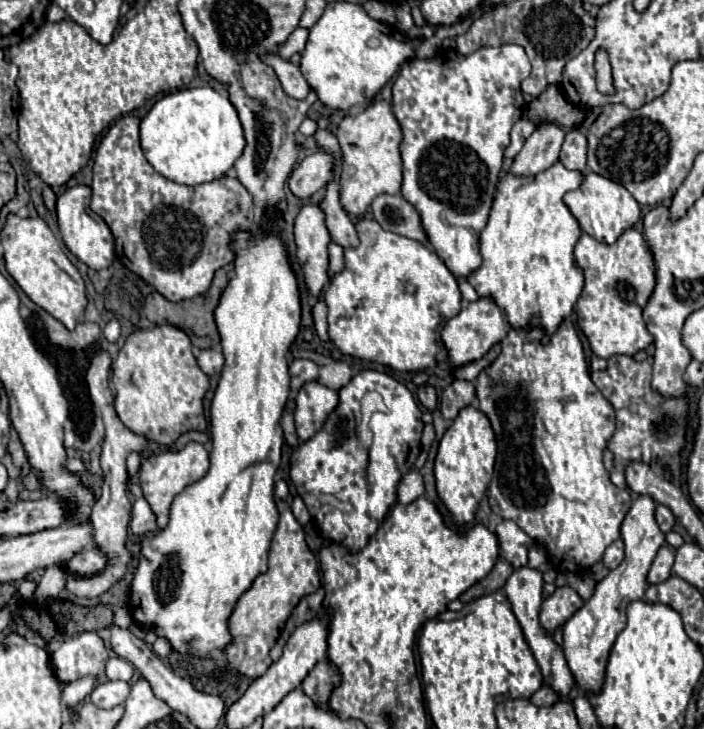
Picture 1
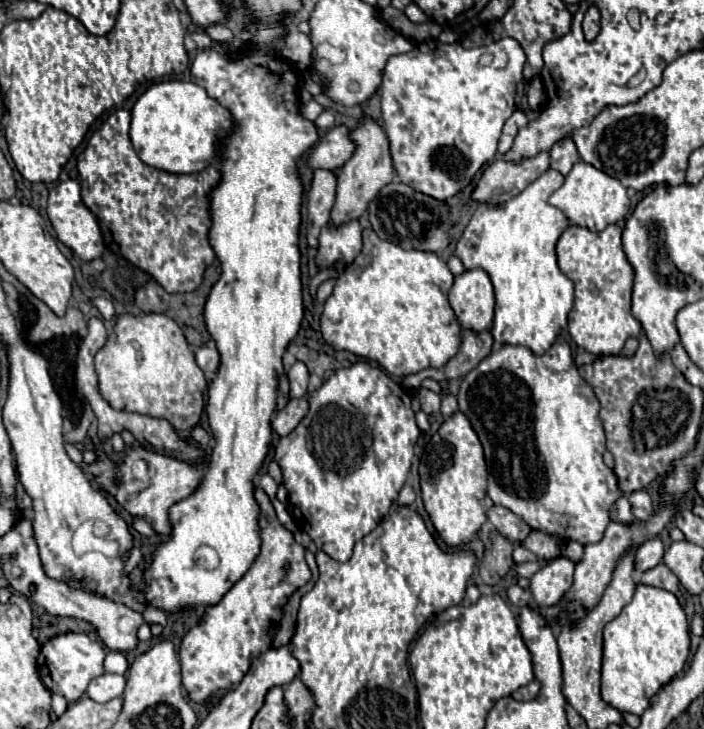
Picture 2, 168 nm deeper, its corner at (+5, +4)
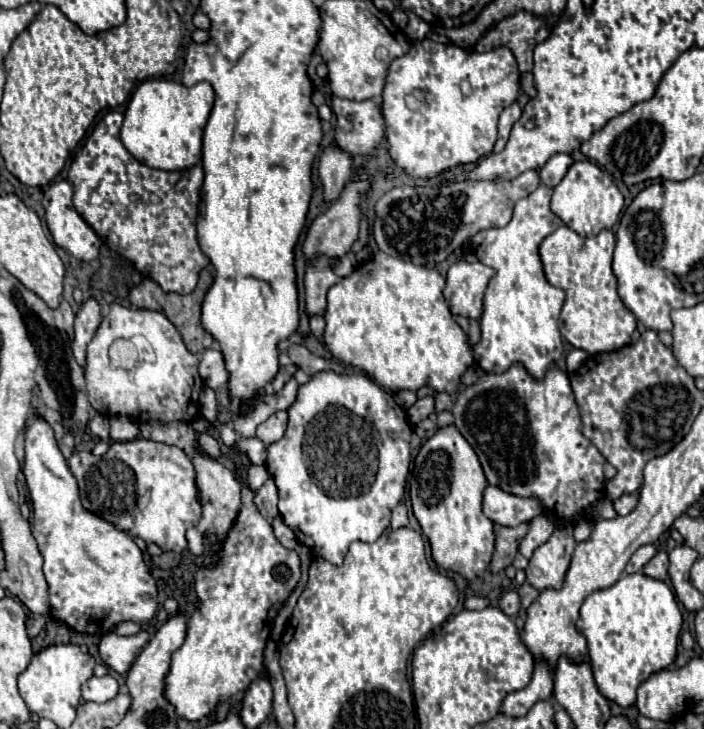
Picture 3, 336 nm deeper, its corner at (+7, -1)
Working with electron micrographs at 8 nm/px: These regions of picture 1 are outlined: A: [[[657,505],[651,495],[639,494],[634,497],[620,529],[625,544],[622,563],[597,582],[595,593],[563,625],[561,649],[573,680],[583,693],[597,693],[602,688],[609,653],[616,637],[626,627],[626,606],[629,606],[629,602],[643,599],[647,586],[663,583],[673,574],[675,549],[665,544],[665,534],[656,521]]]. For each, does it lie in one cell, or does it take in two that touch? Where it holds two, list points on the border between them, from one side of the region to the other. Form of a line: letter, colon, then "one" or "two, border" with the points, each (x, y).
A: two, border (665, 544), (657, 551), (647, 570), (646, 581), (649, 584)

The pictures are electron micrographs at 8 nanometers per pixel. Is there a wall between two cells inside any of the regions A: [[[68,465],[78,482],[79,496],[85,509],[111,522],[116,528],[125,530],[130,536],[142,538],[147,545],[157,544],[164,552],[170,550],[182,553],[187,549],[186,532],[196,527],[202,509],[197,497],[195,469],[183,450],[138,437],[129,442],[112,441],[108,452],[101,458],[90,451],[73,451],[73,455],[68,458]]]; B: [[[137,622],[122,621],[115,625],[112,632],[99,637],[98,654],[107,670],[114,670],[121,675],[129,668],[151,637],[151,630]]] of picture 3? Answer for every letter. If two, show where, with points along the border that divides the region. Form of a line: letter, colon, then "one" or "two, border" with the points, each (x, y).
A: one
B: two, border (144, 627), (131, 635), (125, 636), (118, 635), (112, 631)

